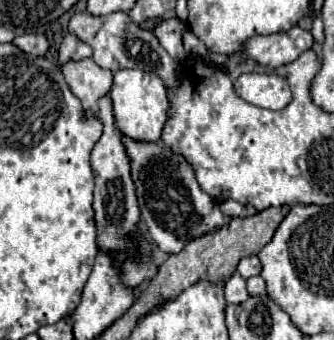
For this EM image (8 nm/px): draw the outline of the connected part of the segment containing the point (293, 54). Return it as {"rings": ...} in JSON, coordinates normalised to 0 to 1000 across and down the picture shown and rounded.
{"rings":[[[877,76],[859,94],[805,100],[805,106],[763,106],[734,135],[728,153],[763,171],[775,188],[829,200],[865,182],[883,182],[907,153],[931,147],[943,112],[931,94]]]}

